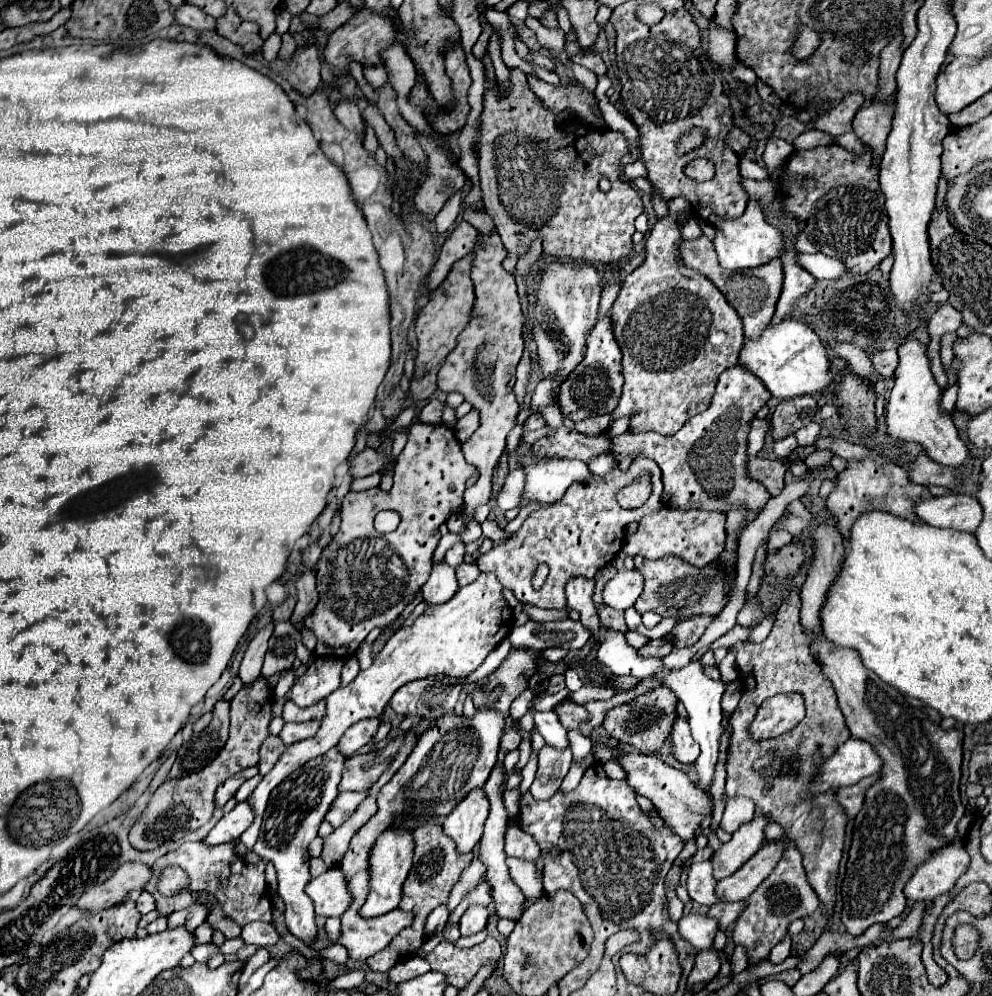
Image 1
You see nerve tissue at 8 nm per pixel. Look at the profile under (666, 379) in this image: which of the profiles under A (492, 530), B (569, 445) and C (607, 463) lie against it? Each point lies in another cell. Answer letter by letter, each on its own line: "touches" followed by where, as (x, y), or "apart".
A: apart
B: touches (585, 434)
C: apart

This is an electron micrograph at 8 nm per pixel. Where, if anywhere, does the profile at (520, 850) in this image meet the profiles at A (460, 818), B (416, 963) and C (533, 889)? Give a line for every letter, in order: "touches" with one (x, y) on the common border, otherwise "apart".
A: apart
B: apart
C: touches (521, 857)

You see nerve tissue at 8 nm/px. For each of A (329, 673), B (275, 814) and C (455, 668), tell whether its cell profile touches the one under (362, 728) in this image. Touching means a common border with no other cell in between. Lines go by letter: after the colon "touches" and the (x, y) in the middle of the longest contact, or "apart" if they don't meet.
A: apart
B: touches (341, 751)
C: touches (356, 722)

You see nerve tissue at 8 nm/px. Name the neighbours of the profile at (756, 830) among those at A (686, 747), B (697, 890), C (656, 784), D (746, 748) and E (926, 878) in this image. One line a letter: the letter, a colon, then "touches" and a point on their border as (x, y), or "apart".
A: apart
B: touches (712, 870)
C: apart
D: touches (766, 814)
E: apart

